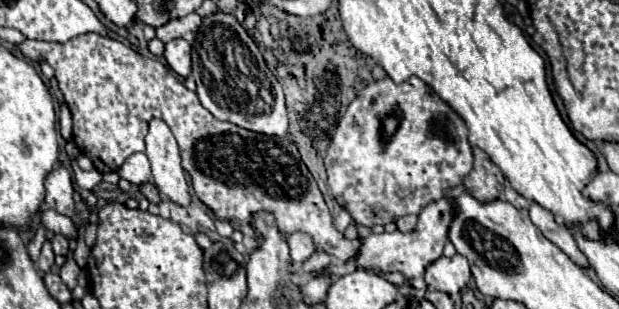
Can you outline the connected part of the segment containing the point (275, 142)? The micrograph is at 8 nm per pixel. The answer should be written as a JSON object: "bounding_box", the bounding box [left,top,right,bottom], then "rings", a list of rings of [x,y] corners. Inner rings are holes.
{"bounding_box":[18,34,360,262],"rings":[[[84,34],[76,36],[64,44],[60,42],[40,42],[40,40],[24,40],[18,44],[18,50],[34,62],[48,62],[54,68],[54,76],[58,80],[58,88],[64,94],[64,100],[72,112],[74,120],[74,136],[72,140],[80,148],[84,156],[88,156],[94,164],[94,168],[100,174],[116,172],[124,160],[134,152],[144,152],[144,136],[148,134],[148,122],[152,118],[164,120],[174,138],[180,146],[182,156],[182,168],[190,174],[192,186],[196,196],[202,204],[206,204],[216,218],[230,220],[234,224],[252,224],[256,212],[270,212],[276,220],[276,226],[282,236],[288,236],[292,232],[306,232],[312,236],[314,244],[320,246],[326,254],[338,258],[338,262],[346,262],[352,258],[360,246],[360,240],[348,240],[344,234],[340,234],[334,224],[332,216],[328,212],[328,206],[322,198],[322,192],[316,186],[316,180],[312,178],[310,170],[302,162],[298,148],[294,142],[288,142],[286,138],[266,136],[258,132],[244,130],[232,122],[216,120],[198,100],[196,92],[188,90],[162,62],[150,60],[132,48],[124,46],[118,40],[102,38],[98,34]]]}

